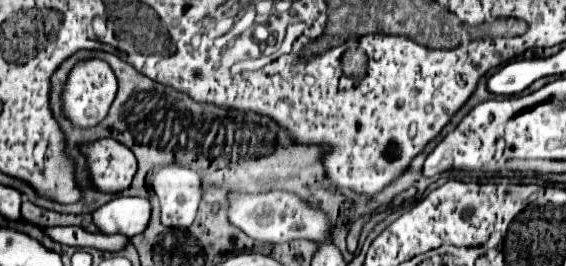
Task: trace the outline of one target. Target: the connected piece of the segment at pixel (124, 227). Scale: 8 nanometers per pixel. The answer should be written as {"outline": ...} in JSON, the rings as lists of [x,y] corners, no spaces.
{"outline":[[[118,196],[92,212],[94,224],[102,234],[140,234],[150,220],[150,202],[146,198]]]}

